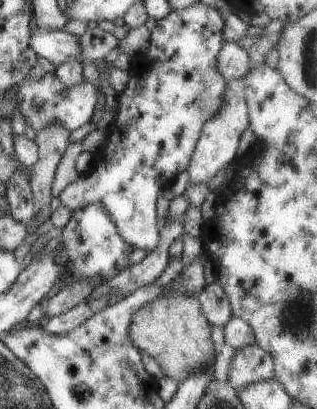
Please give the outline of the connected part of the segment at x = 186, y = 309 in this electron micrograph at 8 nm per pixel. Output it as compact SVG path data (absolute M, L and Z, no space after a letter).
M158 296L143 304L131 318L129 336L133 344L161 366L164 376L183 382L187 376L201 372L215 360L218 347L211 339L212 325L205 318L195 296Z

